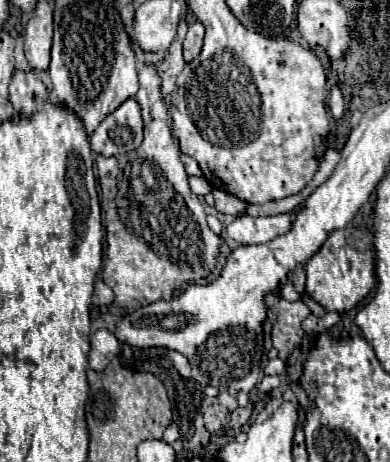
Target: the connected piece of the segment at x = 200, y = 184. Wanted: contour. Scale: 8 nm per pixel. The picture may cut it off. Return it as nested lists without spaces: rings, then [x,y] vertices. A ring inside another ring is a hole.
[[[190,176],[190,178],[188,178],[188,184],[190,184],[192,192],[194,192],[196,196],[200,196],[200,198],[204,198],[204,196],[212,190],[210,184],[208,184],[204,178],[198,178],[198,176]]]

